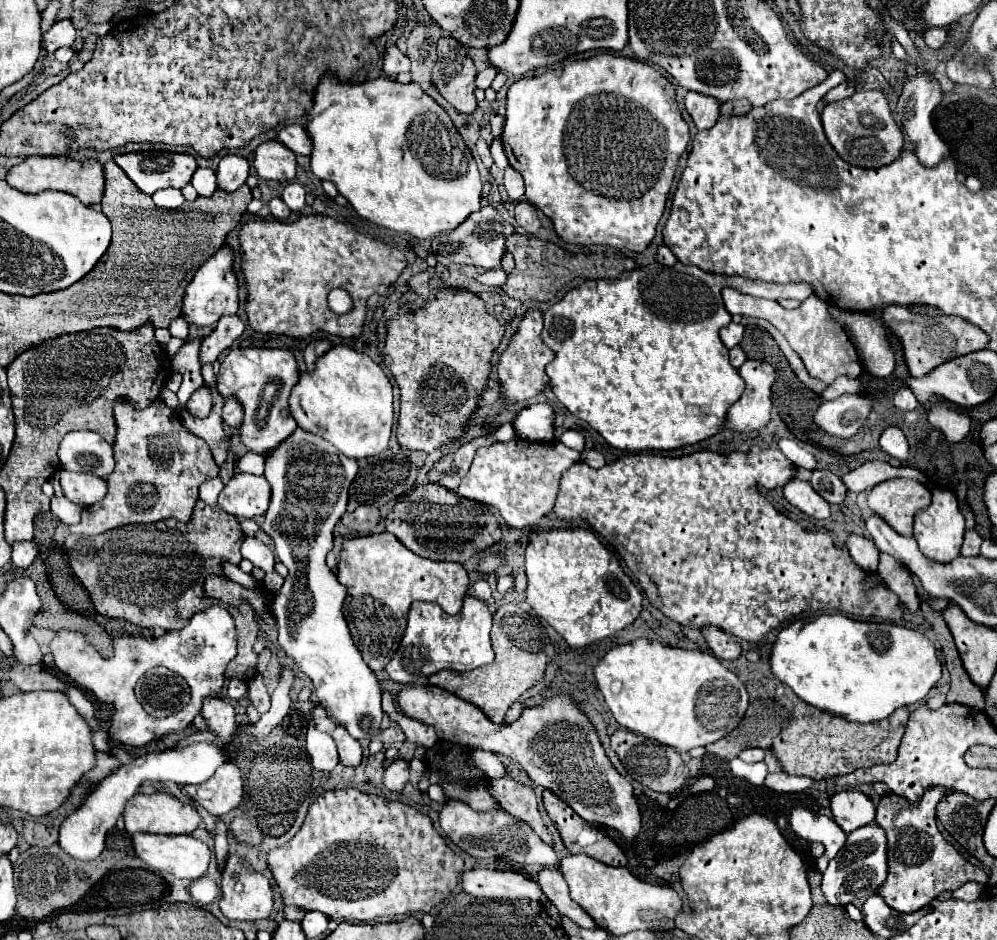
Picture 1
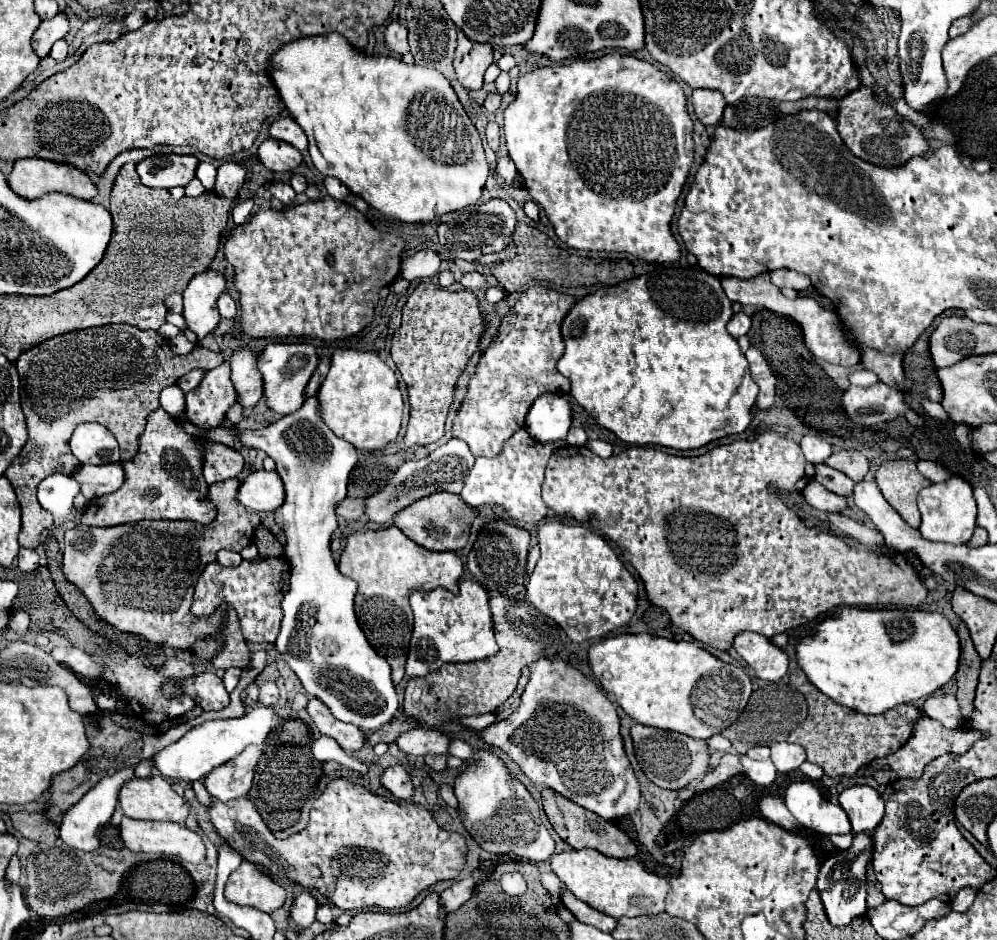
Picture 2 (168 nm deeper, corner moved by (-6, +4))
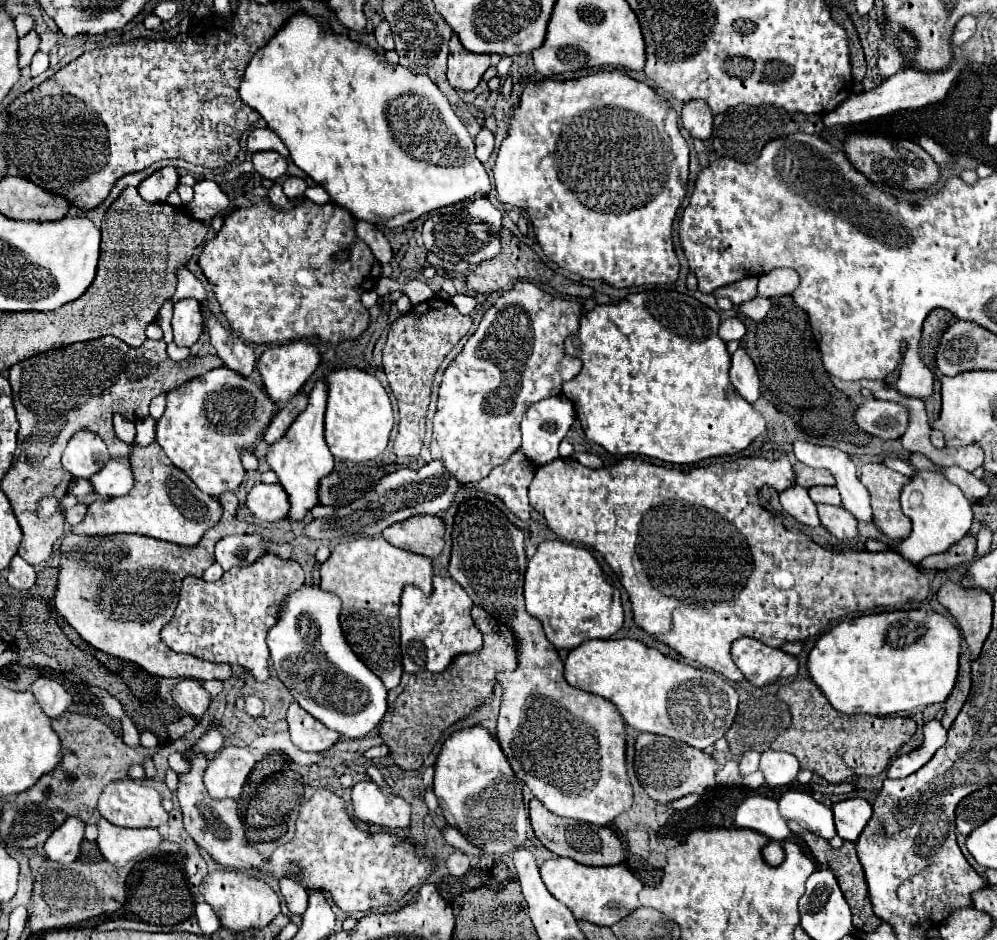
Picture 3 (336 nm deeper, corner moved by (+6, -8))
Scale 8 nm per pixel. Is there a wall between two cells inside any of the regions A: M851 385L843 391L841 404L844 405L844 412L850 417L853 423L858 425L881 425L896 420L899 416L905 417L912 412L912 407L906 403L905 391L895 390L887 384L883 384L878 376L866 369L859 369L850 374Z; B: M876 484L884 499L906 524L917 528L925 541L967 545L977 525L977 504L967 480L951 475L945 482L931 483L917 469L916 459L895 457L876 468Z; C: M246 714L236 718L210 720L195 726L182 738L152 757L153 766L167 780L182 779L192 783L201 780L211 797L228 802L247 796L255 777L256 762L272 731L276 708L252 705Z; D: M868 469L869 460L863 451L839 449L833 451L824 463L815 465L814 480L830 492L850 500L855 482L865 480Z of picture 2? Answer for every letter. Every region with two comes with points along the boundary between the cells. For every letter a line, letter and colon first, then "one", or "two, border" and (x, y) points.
A: two, border (880, 381), (868, 386), (851, 385)
B: two, border (931, 483), (924, 486), (916, 495), (916, 504), (920, 515), (919, 528)
C: two, border (261, 747), (252, 744), (244, 747), (234, 757), (217, 765), (203, 780)
D: two, border (822, 464), (842, 471), (854, 482)

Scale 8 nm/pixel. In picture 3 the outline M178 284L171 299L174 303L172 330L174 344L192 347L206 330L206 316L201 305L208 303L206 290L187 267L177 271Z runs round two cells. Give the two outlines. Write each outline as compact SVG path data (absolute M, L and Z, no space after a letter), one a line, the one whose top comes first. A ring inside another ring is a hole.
M180 267L177 271L178 284L176 293L171 299L173 303L183 300L183 298L194 298L200 304L207 304L208 298L206 290L201 282L194 276L194 274L187 269L187 267Z
M183 298L173 305L171 325L174 344L180 347L192 347L206 330L206 316L201 304L194 298Z

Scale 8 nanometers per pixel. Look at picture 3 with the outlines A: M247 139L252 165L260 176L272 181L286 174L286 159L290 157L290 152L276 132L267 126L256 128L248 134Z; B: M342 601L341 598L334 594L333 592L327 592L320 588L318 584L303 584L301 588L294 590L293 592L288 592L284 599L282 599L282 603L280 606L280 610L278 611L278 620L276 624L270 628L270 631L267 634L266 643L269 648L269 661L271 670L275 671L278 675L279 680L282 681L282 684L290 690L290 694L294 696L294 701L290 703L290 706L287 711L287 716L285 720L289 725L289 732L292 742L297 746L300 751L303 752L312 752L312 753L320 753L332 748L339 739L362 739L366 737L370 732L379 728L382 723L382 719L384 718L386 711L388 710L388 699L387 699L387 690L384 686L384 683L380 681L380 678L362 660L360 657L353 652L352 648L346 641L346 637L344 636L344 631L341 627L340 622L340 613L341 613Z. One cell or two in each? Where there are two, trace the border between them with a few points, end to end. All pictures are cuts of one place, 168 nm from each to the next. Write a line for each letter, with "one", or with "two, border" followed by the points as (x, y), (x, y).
A: two, border (251, 155), (255, 151), (270, 150), (276, 151), (285, 159)
B: two, border (294, 701), (318, 720), (342, 737)

